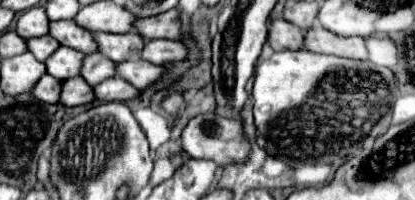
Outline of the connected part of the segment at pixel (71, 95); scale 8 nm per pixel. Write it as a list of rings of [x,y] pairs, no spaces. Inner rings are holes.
[[[81,76],[77,78],[69,78],[61,84],[61,104],[63,106],[81,106],[81,104],[89,104],[95,100],[93,88],[89,88],[87,82],[81,80]],[[91,94],[91,98],[89,98]]]

